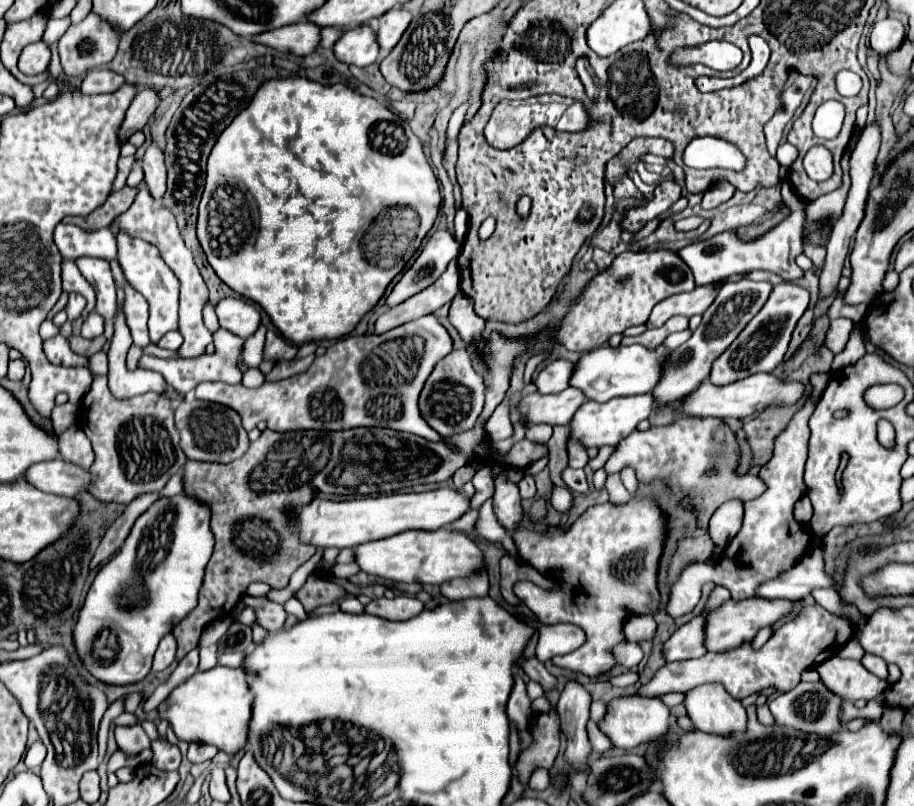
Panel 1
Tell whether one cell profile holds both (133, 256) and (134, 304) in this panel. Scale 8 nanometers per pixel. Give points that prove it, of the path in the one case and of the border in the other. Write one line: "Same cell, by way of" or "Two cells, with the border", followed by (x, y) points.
Two cells, with the border (118, 260), (129, 285), (135, 291), (141, 293), (147, 300), (148, 334), (152, 343)

